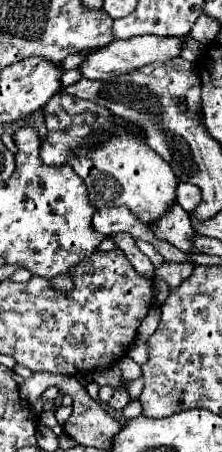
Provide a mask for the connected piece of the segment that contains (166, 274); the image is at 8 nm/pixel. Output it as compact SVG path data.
M164 262L154 270L156 280L164 280L170 288L180 286L194 270L192 262Z

